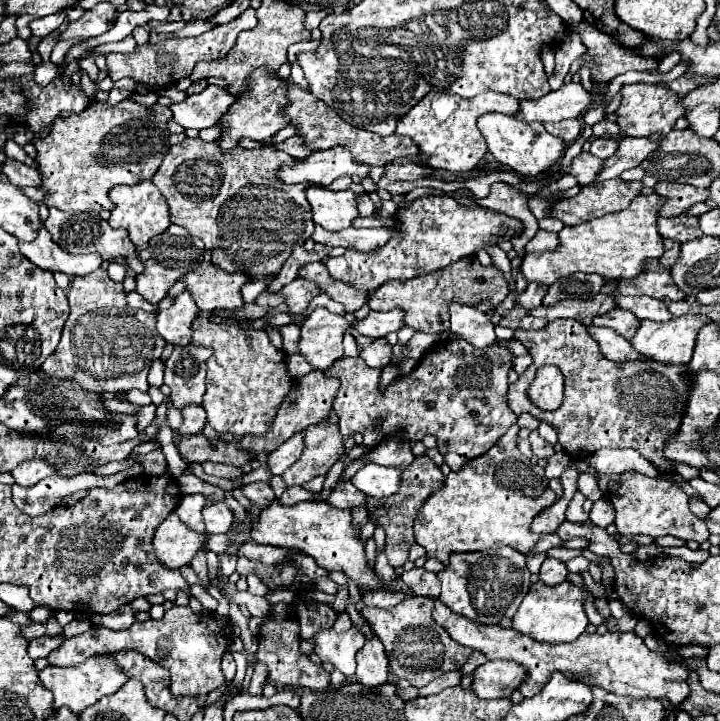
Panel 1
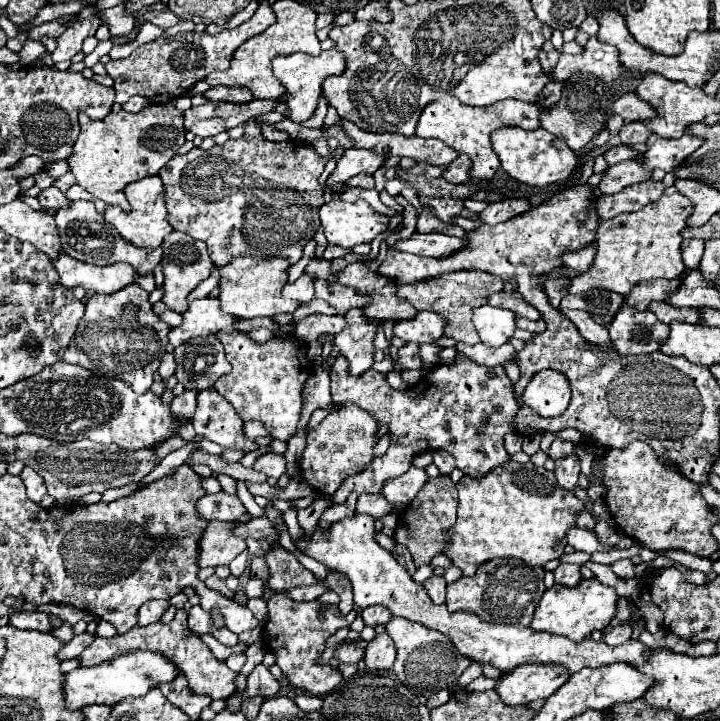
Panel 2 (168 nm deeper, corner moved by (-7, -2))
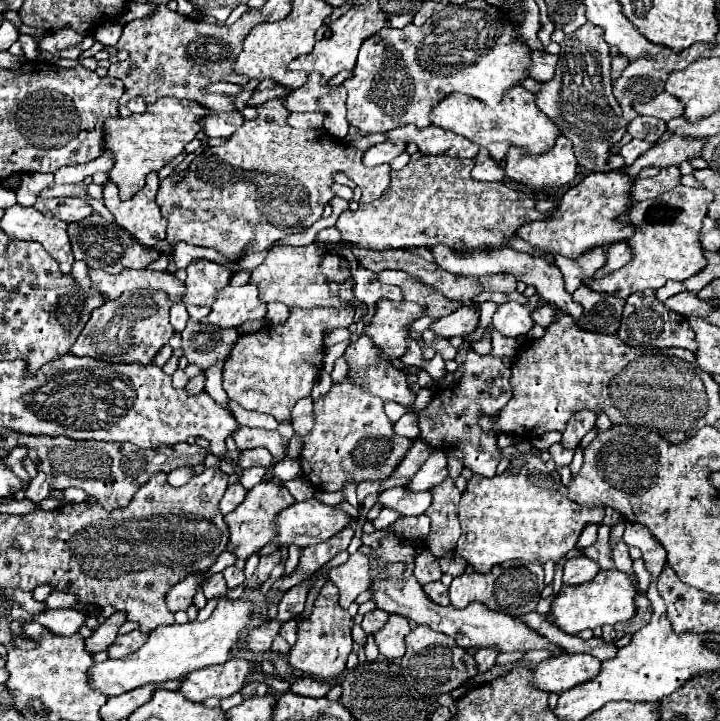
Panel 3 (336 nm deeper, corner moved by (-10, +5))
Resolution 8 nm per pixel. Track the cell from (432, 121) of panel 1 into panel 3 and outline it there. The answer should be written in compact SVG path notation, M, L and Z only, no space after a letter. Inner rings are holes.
M522 86L506 92L506 96L502 98L502 104L496 108L490 108L490 106L482 104L480 100L466 96L462 92L452 92L450 96L446 96L446 100L442 100L442 104L436 104L432 108L430 118L432 118L434 126L460 134L460 136L468 138L470 142L474 142L482 148L488 148L490 158L498 166L504 166L504 156L506 156L510 144L524 146L526 152L530 152L530 154L542 154L554 146L554 140L560 134L560 130L554 126L554 122L550 122L534 104L534 94L524 90Z

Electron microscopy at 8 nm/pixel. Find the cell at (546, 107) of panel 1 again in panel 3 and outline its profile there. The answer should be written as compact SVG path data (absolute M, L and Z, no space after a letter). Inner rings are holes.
M662 92L646 104L634 102L634 110L642 116L656 116L666 122L666 120L672 120L682 114L682 104L678 104L678 100L674 96L670 96L668 92Z

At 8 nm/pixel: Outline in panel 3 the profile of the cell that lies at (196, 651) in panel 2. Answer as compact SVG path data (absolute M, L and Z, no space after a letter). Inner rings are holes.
M132 630L130 634L124 634L124 636L118 636L110 648L106 650L108 652L108 658L122 658L122 656L128 656L132 652L136 652L142 644L145 644L148 638L148 634L140 632L140 630Z

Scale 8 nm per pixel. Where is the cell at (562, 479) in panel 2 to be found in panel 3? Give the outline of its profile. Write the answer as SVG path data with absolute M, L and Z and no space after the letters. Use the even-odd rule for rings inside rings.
M560 444L550 446L548 452L550 452L552 460L556 462L556 468L564 468L564 466L568 466L568 464L572 462L572 456L574 456L574 450L566 450L566 448L562 448Z

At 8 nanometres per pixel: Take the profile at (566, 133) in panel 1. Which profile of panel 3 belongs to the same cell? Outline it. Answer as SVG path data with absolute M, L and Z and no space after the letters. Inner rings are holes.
M590 22L574 30L562 40L562 50L560 50L560 60L556 68L556 76L542 86L542 90L536 94L536 106L540 112L544 112L558 128L560 132L572 140L574 144L574 154L578 158L578 164L586 168L588 172L610 172L618 170L624 166L624 160L618 154L610 152L610 146L616 144L624 134L626 134L626 120L622 118L622 110L612 94L612 84L610 84L610 46L602 40L602 30Z

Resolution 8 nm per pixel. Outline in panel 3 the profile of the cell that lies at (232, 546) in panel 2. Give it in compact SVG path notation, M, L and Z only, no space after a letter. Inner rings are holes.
M274 482L256 484L252 490L248 490L246 500L234 512L224 516L224 522L230 526L230 542L228 542L226 550L236 554L242 560L246 560L254 552L258 552L274 536L274 516L280 512L280 508L288 508L290 504L294 504L294 498L286 488L282 488Z

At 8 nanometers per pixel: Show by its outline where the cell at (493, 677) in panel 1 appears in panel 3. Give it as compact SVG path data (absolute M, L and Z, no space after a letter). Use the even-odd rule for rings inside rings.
M564 654L542 660L534 666L532 686L544 692L566 692L574 684L594 678L600 670L600 660L590 654Z

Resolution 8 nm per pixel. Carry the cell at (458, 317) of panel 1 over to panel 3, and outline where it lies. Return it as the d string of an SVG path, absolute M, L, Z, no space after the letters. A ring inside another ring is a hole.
M538 294L528 298L528 302L522 306L518 302L504 302L498 304L494 316L492 316L492 326L498 330L502 336L526 336L528 330L532 328L532 318L530 312L538 306Z

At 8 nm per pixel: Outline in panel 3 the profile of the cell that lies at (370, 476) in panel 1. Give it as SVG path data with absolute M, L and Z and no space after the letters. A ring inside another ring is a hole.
M432 450L432 454L428 456L428 460L422 464L422 468L412 476L412 480L408 480L408 484L404 488L412 490L412 492L422 492L422 490L430 490L434 486L438 486L444 478L448 476L448 464L446 464L446 454L442 450Z

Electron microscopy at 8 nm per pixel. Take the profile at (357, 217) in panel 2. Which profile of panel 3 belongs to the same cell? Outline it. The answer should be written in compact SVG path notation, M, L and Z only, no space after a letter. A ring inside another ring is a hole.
M422 156L418 160L410 160L402 170L391 172L390 184L384 193L366 204L356 212L350 208L338 216L336 228L342 234L344 242L350 242L358 248L370 250L388 250L388 248L410 248L410 246L458 246L458 248L494 248L504 244L506 236L512 236L518 226L530 220L542 220L546 214L534 210L534 200L524 192L516 192L502 182L480 182L470 176L474 160L450 158L450 156Z

